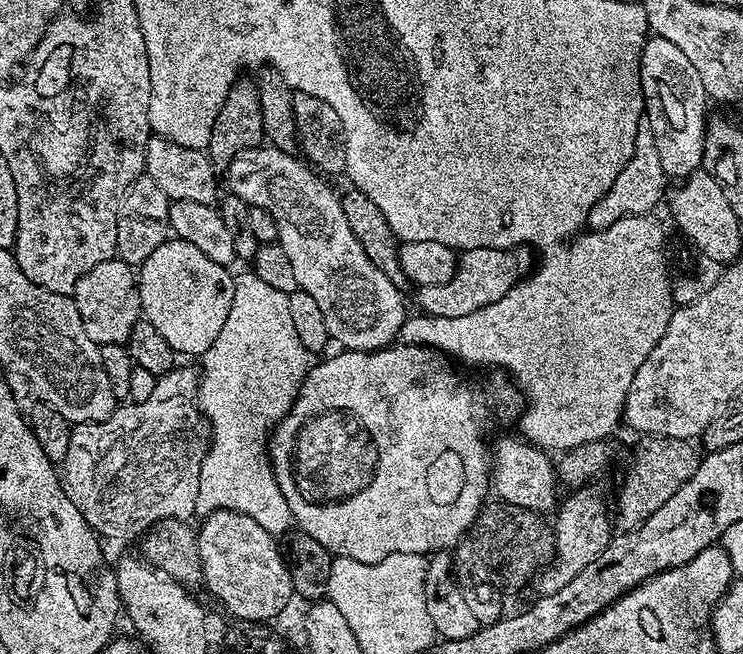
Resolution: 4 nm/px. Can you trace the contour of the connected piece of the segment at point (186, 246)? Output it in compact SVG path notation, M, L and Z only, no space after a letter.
M165 239L144 259L138 268L138 308L143 319L154 326L154 330L163 338L172 351L177 354L192 356L202 354L212 344L221 330L221 324L230 310L232 294L230 276L227 276L225 265L206 258L194 246L185 240Z

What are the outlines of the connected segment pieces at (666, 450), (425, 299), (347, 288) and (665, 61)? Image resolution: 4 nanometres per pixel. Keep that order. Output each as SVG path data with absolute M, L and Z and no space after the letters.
M657 436L655 438L641 439L641 444L632 452L632 461L624 472L624 481L620 484L620 493L614 500L614 528L617 533L629 532L637 528L694 470L700 465L701 453L691 448L692 444L687 440L678 438L666 438Z
M472 246L461 251L456 261L456 273L450 282L438 282L438 286L429 286L419 293L419 311L442 318L462 318L466 314L474 314L474 310L499 305L503 301L500 299L519 285L522 274L533 267L531 254L524 246L515 250L503 246Z
M257 146L255 148L247 148L242 150L233 158L226 169L228 175L228 189L231 195L245 205L253 208L261 208L270 214L270 218L274 218L274 226L276 227L275 243L279 244L286 258L289 260L289 268L294 270L294 278L296 279L296 287L301 292L310 294L310 298L314 298L314 302L318 302L318 310L322 312L322 322L326 322L326 330L329 337L333 341L340 343L339 347L344 350L354 352L375 352L378 348L387 348L393 343L394 337L399 333L400 327L404 325L406 313L404 313L404 300L401 289L395 288L390 282L390 278L386 278L386 274L382 274L382 270L378 270L378 266L374 266L374 262L370 262L370 258L366 258L366 250L362 250L362 246L358 242L358 238L354 238L354 230L350 230L350 226L346 226L346 216L342 214L342 206L340 205L340 196L332 193L310 169L307 163L299 164L295 155L287 152L279 152L271 146Z
M652 34L643 44L644 49L640 52L638 96L642 104L644 100L644 116L648 119L648 132L652 135L651 147L654 149L659 171L665 177L684 178L697 171L704 163L706 97L698 87L686 56L682 54L682 50L678 50L678 46L674 46L674 42L666 42L666 38Z

